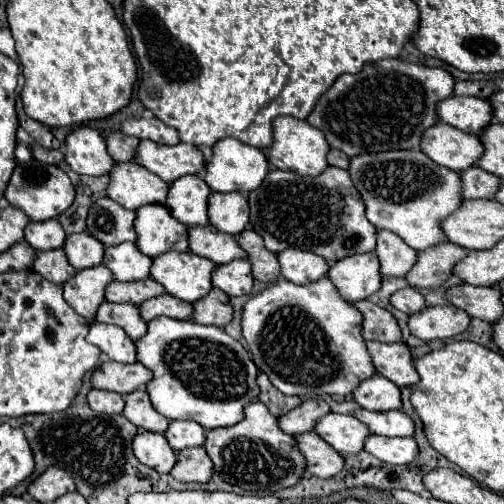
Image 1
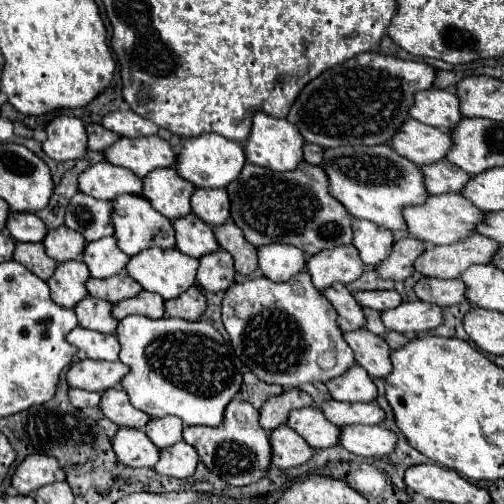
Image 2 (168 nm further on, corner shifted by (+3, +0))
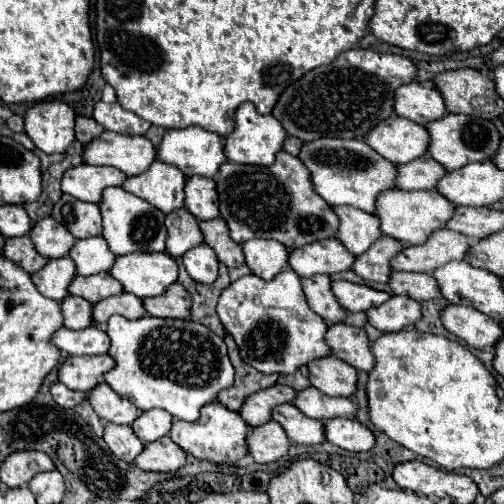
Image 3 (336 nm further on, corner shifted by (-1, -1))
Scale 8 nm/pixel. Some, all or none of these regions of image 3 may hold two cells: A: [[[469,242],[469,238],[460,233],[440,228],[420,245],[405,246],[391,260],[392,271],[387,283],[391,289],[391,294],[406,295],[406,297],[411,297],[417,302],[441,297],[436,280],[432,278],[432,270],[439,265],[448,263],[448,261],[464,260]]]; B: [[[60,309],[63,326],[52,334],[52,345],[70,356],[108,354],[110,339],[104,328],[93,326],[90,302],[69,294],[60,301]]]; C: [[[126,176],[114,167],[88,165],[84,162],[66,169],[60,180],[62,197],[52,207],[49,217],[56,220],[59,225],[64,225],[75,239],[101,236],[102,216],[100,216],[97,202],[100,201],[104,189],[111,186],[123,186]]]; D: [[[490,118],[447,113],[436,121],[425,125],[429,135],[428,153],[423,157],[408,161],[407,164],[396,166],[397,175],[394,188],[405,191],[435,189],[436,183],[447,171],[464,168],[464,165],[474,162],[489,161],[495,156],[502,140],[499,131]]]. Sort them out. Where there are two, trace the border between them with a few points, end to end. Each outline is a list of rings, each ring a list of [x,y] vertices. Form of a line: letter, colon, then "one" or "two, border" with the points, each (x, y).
A: two, border (392, 270), (418, 271), (430, 274)
B: two, border (63, 326), (71, 329), (92, 326)
C: two, border (62, 194), (70, 194), (80, 200), (96, 203)
D: two, border (426, 154), (429, 154), (447, 170)

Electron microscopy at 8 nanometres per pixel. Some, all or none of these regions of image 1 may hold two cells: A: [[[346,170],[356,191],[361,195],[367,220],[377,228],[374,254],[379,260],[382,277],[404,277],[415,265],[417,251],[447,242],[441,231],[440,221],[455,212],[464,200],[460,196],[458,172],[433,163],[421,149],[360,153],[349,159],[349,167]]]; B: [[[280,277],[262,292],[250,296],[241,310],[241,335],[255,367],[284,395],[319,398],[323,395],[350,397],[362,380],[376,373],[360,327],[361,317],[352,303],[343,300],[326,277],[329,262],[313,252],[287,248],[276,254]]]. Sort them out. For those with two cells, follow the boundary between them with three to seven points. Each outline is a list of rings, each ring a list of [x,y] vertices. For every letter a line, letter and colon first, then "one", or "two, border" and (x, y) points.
A: two, border (377, 229), (393, 231), (416, 251)
B: two, border (280, 277), (285, 277), (294, 283), (308, 283), (320, 276), (325, 277)

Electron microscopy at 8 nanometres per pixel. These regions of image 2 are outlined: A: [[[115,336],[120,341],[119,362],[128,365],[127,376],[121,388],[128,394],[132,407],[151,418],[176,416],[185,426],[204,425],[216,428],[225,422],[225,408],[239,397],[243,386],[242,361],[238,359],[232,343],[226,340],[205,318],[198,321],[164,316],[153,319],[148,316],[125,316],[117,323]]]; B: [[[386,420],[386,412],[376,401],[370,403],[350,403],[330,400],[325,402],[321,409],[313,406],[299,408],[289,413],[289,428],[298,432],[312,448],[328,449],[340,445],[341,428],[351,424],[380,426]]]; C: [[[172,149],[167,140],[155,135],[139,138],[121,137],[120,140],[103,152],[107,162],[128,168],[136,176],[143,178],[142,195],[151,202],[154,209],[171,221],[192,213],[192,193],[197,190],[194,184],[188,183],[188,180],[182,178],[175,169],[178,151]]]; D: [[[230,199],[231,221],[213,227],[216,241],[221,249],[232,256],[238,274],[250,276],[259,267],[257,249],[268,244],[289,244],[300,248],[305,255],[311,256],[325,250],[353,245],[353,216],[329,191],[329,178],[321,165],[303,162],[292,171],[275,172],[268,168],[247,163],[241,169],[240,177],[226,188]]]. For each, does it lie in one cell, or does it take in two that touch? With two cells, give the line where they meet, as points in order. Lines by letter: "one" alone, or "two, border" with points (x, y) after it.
A: one
B: two, border (321, 409), (330, 420), (340, 429)
C: two, border (174, 167), (157, 167), (152, 169), (144, 178)
D: two, border (231, 221), (243, 233), (243, 237), (257, 248)

